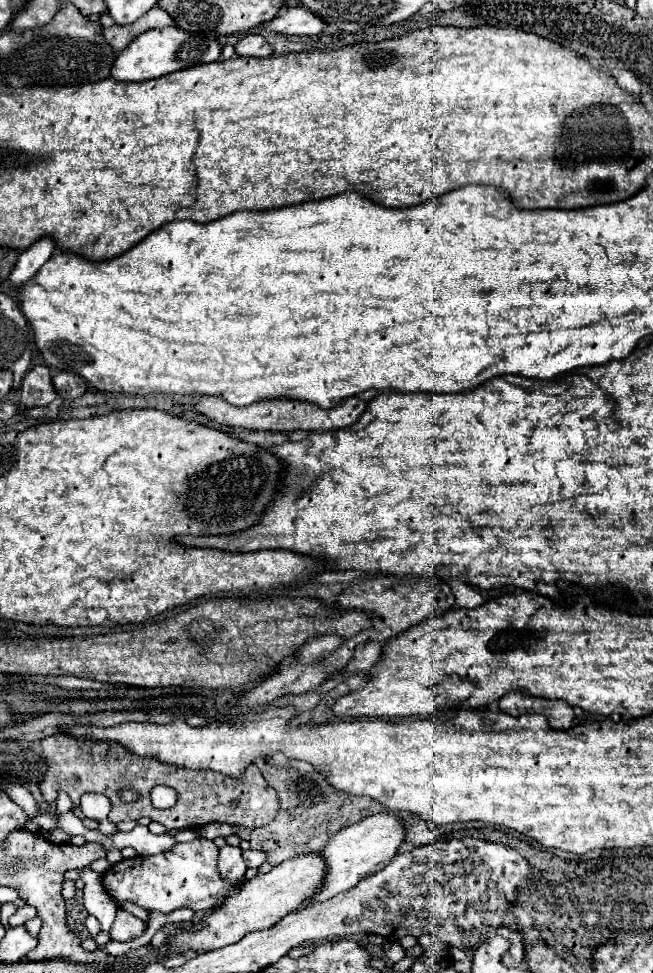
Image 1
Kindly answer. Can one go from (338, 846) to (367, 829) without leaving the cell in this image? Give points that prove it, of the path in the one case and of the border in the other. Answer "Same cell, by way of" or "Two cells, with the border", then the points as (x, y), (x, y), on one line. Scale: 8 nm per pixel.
Same cell, by way of (352, 834)

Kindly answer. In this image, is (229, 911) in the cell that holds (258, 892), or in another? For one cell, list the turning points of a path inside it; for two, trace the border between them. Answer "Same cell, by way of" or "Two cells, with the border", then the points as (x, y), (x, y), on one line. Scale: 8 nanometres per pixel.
Same cell, by way of (243, 904)

